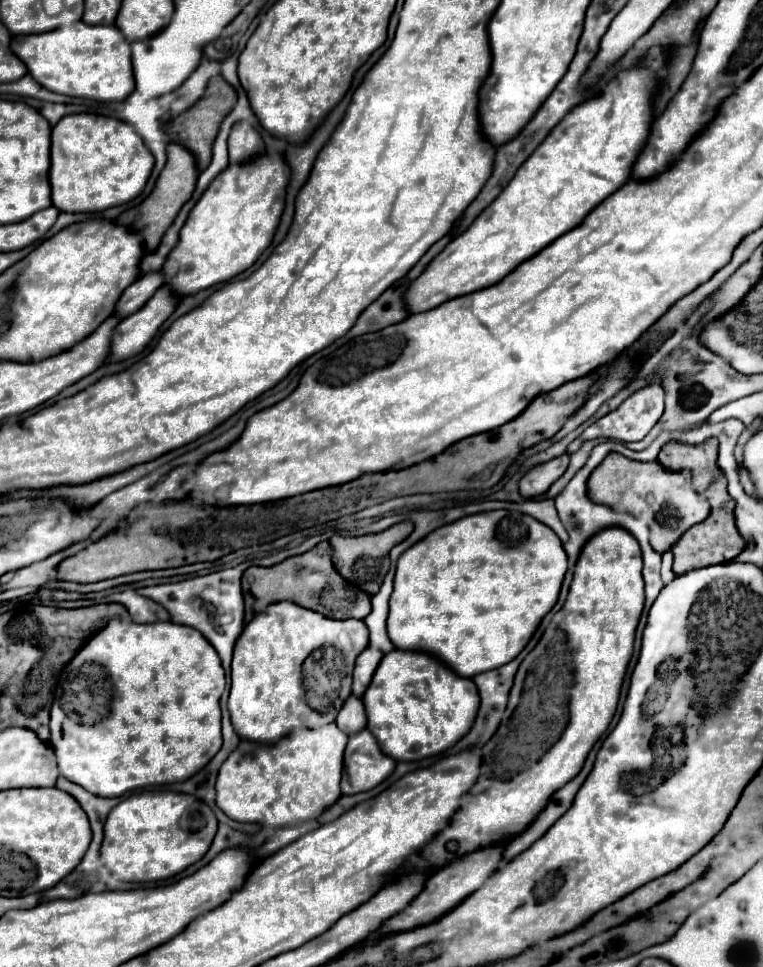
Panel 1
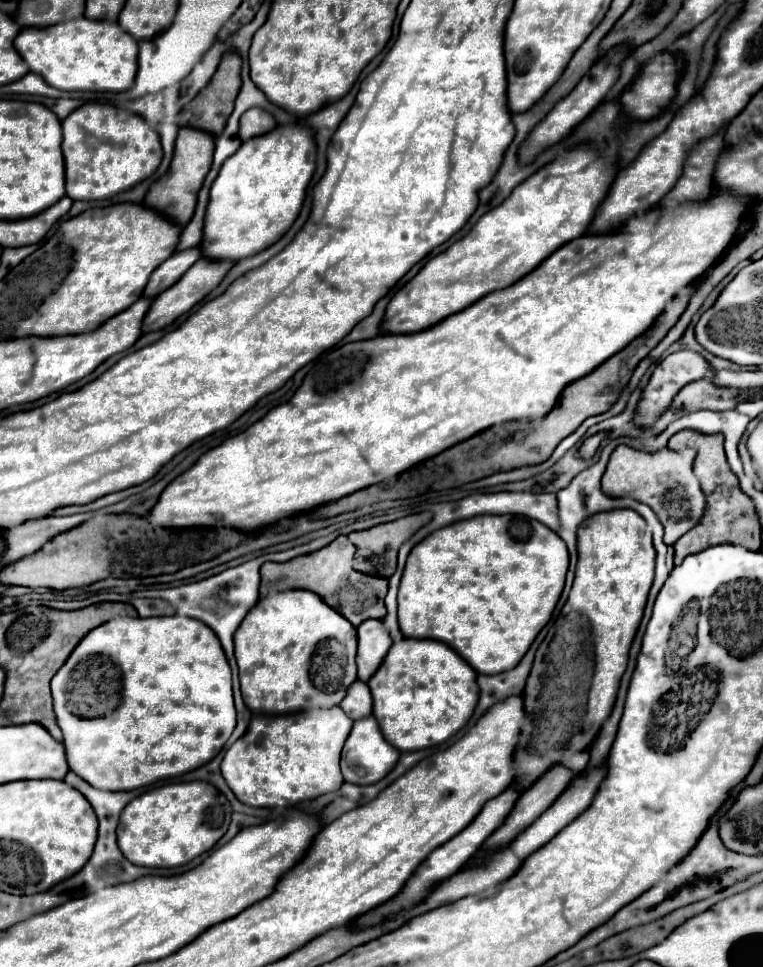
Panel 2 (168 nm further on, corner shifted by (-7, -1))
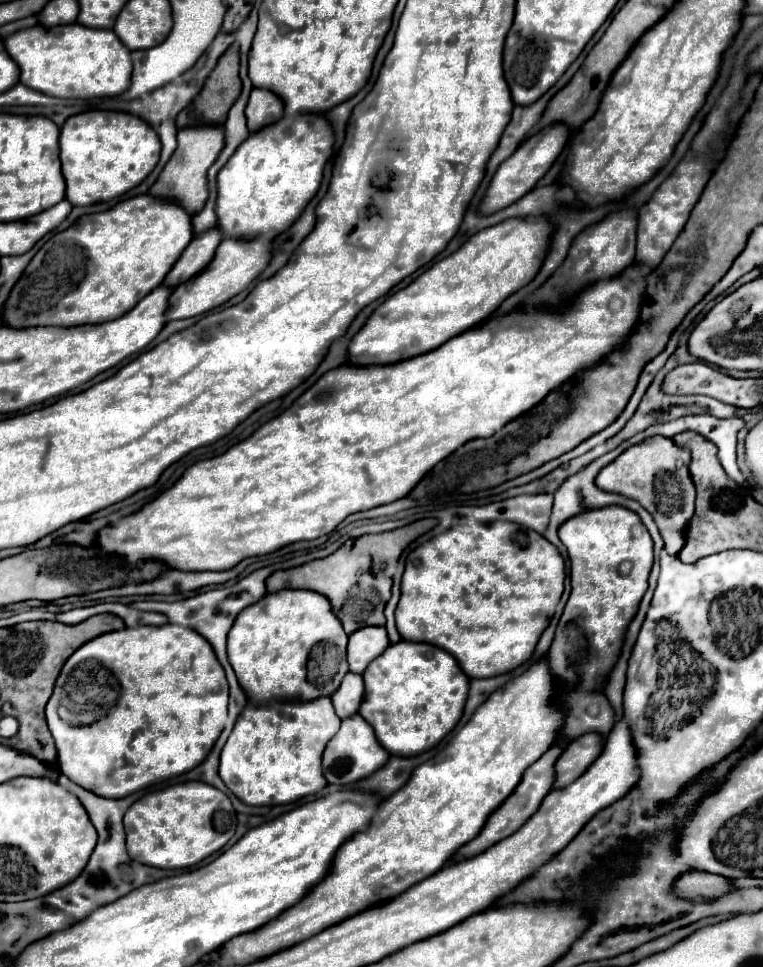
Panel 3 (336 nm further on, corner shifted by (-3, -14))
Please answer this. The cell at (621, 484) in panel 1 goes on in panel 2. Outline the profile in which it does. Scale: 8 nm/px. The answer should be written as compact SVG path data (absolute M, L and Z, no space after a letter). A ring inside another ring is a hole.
M618 445L610 455L602 477L602 491L612 497L634 497L652 507L664 525L664 543L674 545L690 527L694 527L704 511L704 493L692 471L694 449L672 451L668 447L646 453L628 445Z

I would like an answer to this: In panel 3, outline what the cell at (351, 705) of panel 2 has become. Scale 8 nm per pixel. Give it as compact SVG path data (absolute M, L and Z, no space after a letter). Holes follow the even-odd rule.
M348 672L340 684L340 688L332 694L332 704L336 708L338 718L348 718L358 714L360 700L364 698L364 682L362 676Z

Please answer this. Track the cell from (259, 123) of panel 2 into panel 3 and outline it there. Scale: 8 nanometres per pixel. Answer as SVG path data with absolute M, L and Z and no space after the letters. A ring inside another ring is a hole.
M254 88L246 106L246 118L248 118L248 130L258 132L260 128L274 124L284 116L284 104L282 100L268 92Z

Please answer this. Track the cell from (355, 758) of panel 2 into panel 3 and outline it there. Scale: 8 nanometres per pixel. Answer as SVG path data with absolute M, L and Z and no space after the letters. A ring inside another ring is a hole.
M354 714L352 718L342 720L340 732L328 742L322 768L324 768L324 776L326 776L328 784L348 786L362 778L368 778L376 770L380 770L388 760L390 760L390 754L378 744L378 740L372 732L372 726L368 726L368 722L360 714Z

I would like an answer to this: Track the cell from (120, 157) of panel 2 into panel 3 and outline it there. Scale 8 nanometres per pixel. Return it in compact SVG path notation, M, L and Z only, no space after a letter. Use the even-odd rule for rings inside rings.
M90 110L76 116L70 116L60 134L60 160L62 174L66 180L66 200L72 206L90 206L100 200L108 202L112 198L122 196L130 188L138 186L158 164L160 156L160 140L156 132L138 116L126 112L106 112L106 110Z

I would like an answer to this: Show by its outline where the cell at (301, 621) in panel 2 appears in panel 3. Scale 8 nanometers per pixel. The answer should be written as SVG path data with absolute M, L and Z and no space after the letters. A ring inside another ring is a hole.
M280 590L276 594L266 594L260 602L244 608L238 614L228 634L228 660L250 702L308 702L322 696L332 696L336 688L340 688L342 678L348 674L346 644L348 636L338 618L332 616L330 602L324 600L324 596L310 590Z

